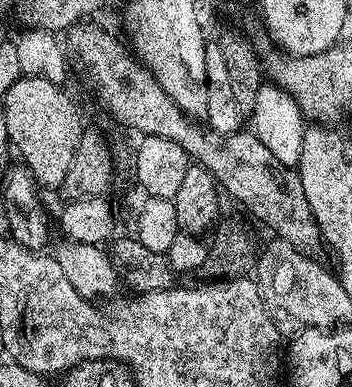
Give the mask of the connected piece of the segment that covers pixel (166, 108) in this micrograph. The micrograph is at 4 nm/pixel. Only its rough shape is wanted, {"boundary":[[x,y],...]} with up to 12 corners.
{"boundary":[[81,21],[67,50],[101,105],[166,137],[305,255],[322,247],[299,170],[251,130],[185,115],[110,32]]}

